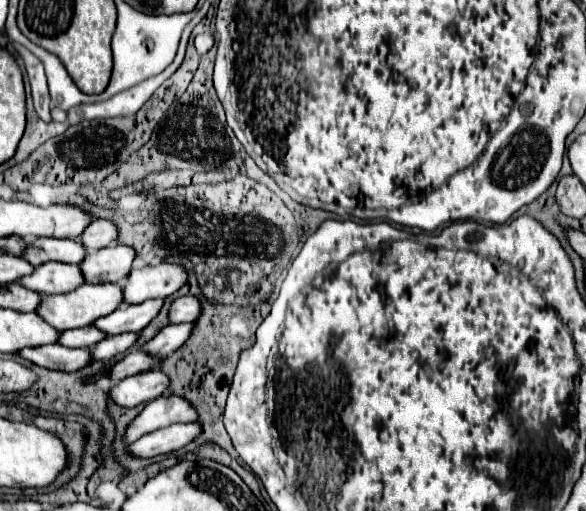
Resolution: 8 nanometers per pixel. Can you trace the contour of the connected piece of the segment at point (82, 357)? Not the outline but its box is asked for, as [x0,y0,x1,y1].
[20,345,92,373]

